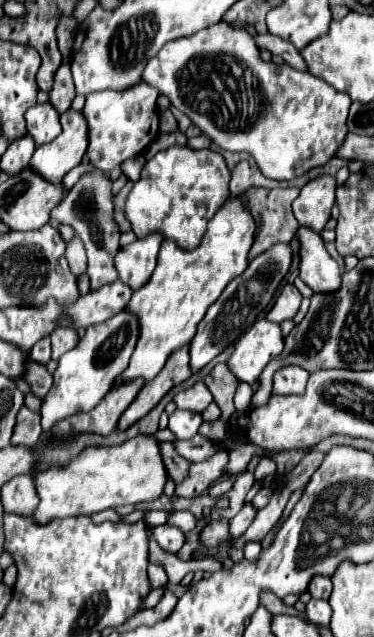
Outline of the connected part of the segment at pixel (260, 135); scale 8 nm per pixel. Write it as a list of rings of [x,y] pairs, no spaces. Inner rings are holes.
[[[225,20],[207,26],[193,36],[171,40],[165,48],[161,48],[155,60],[157,64],[145,66],[143,82],[165,94],[171,104],[189,116],[191,122],[199,126],[219,148],[249,152],[267,178],[291,180],[315,166],[327,164],[347,134],[345,122],[351,106],[349,96],[329,88],[329,84],[309,72],[299,72],[289,64],[265,62],[255,38],[245,28],[233,26]]]

